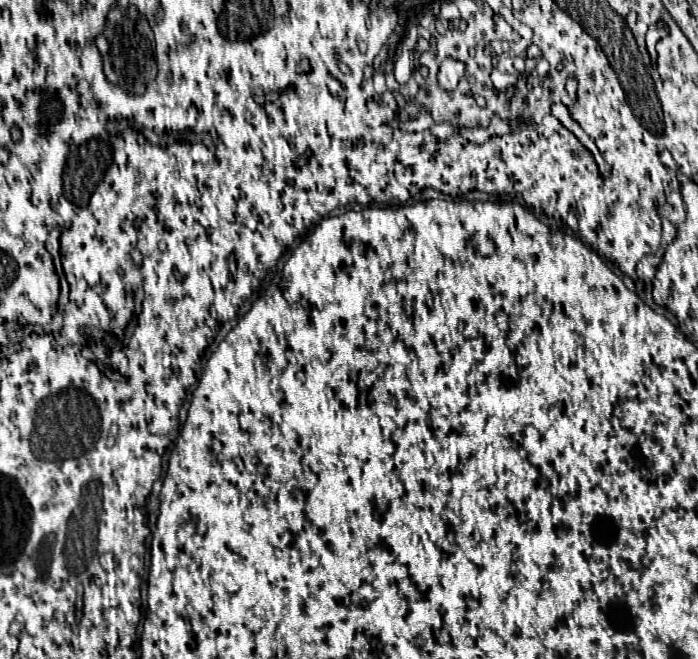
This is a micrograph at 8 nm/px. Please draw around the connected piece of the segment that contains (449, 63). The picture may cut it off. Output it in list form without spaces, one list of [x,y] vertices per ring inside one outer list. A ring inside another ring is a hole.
[[[453,57],[445,59],[441,69],[439,69],[439,83],[441,83],[441,87],[443,89],[455,89],[459,79],[463,77],[463,73],[465,73],[465,65],[461,61],[457,61]]]

